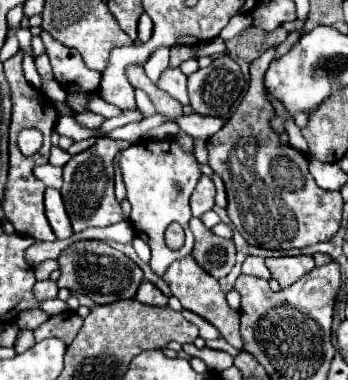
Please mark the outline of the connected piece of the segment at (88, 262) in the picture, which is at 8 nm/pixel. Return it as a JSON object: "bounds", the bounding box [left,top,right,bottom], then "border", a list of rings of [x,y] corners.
{"bounds":[57,239,143,305],"border":[[[97,239],[73,243],[73,247],[59,257],[59,265],[61,277],[57,285],[87,295],[97,305],[113,303],[117,299],[133,299],[143,281],[143,271],[127,255]]]}

